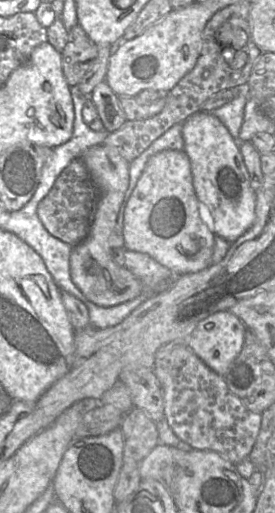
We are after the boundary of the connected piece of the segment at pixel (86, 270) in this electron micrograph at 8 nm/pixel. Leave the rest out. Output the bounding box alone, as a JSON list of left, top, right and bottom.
[70,145,143,307]

